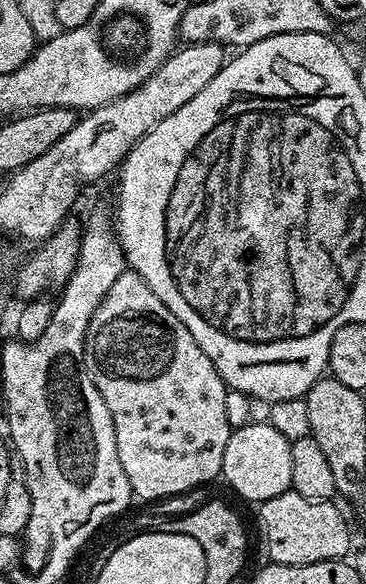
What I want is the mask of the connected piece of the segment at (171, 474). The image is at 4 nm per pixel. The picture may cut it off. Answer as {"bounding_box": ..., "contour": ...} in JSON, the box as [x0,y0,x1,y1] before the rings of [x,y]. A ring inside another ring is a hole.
{"bounding_box":[83,269,232,502],"contour":[[[134,269],[124,270],[121,276],[117,276],[109,292],[105,292],[105,298],[101,304],[97,304],[97,312],[89,320],[87,335],[83,341],[83,360],[87,364],[87,370],[91,373],[93,384],[97,392],[101,392],[101,400],[105,400],[105,408],[109,408],[109,416],[113,416],[113,432],[117,436],[117,456],[121,459],[121,468],[125,468],[125,476],[129,476],[131,493],[136,499],[143,502],[155,502],[158,498],[171,498],[174,494],[183,494],[186,490],[195,490],[206,482],[218,479],[223,472],[225,460],[225,444],[229,444],[232,426],[229,424],[229,416],[225,416],[225,396],[228,386],[223,383],[223,377],[217,372],[213,360],[201,352],[197,340],[189,332],[186,322],[177,320],[161,300],[157,300],[157,292],[145,284],[145,280]]]}

